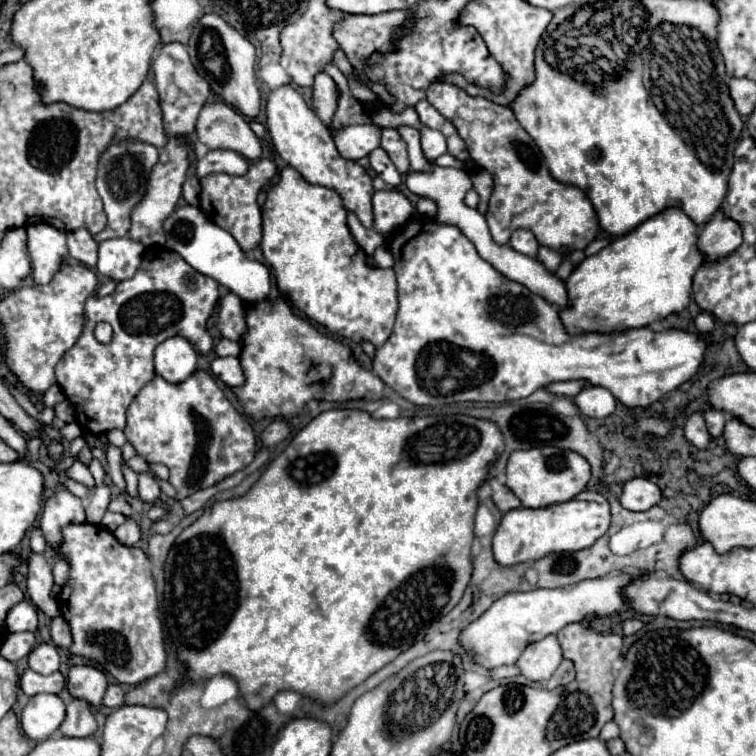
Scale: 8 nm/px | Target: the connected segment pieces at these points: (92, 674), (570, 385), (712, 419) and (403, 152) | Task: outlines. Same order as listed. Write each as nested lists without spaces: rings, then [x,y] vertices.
[[[93,665],[71,667],[67,675],[67,689],[73,697],[87,699],[89,705],[99,705],[109,681],[107,675]]]
[[[563,381],[563,383],[551,383],[549,389],[553,393],[559,393],[559,395],[569,395],[569,397],[575,397],[577,393],[581,393],[581,389],[587,385],[587,381]]]
[[[707,409],[703,411],[703,419],[707,423],[707,429],[713,437],[719,437],[723,433],[723,425],[725,425],[725,413],[719,409]]]
[[[381,127],[381,147],[387,151],[397,171],[405,175],[409,171],[409,157],[407,157],[407,145],[401,139],[401,135],[395,129]]]

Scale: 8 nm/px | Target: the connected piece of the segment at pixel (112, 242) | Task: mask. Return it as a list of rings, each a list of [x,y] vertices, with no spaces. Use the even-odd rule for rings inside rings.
[[[115,237],[99,243],[99,263],[97,271],[113,281],[123,281],[133,277],[141,265],[145,245],[133,241],[131,237]]]

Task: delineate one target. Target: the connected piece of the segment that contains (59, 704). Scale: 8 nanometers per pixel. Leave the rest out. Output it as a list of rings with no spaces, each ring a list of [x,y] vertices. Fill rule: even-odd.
[[[35,695],[21,713],[21,727],[31,741],[45,741],[65,719],[65,703],[59,695]]]

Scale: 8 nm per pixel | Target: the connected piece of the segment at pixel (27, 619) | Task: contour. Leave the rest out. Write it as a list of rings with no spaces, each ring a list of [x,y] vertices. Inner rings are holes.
[[[25,601],[17,603],[7,613],[7,631],[19,633],[19,631],[35,631],[37,629],[37,615],[25,615]]]

